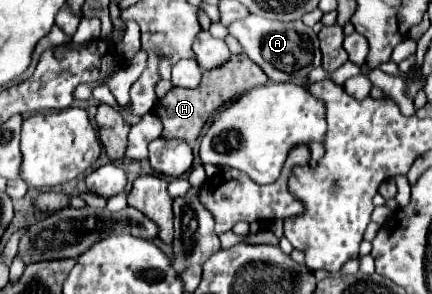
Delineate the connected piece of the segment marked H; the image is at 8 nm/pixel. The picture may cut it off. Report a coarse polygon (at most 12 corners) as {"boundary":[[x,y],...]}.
{"boundary":[[244,53],[172,87],[152,113],[194,143],[218,109],[268,77]]}

